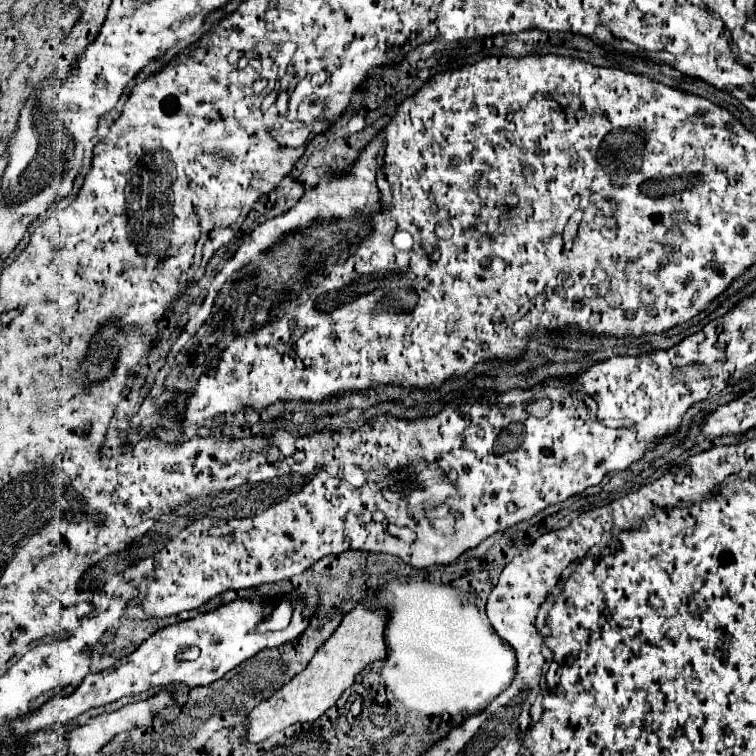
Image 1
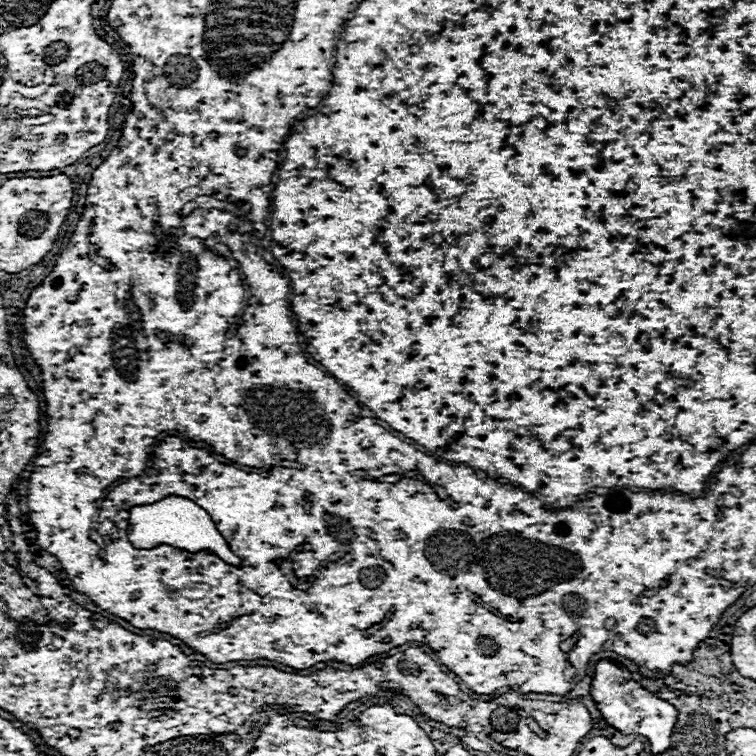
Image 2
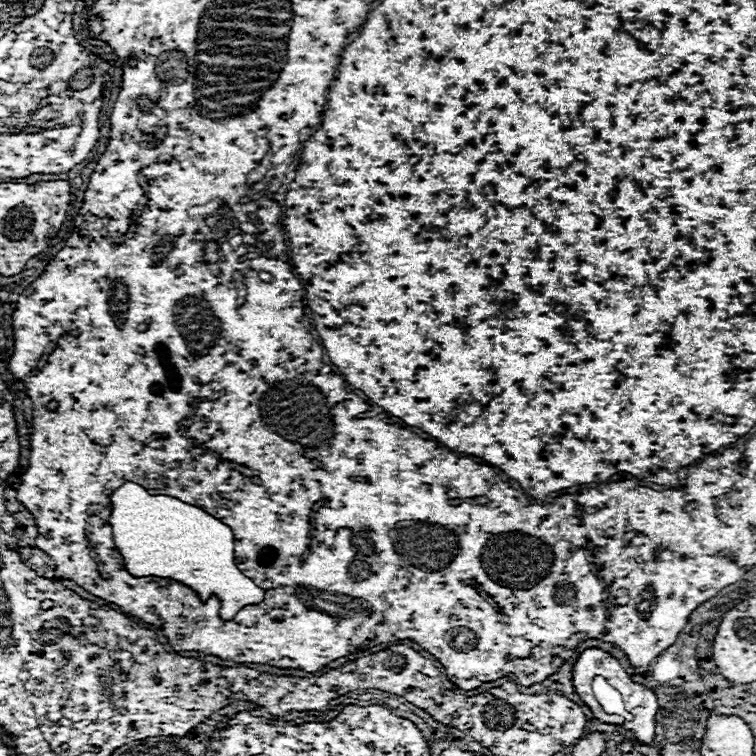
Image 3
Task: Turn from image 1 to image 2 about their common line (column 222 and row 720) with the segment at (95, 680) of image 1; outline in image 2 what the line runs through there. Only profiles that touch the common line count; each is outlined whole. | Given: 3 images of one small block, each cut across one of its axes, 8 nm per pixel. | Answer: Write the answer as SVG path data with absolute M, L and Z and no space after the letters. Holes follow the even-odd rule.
M600 660L594 668L594 676L590 682L590 696L596 702L596 708L600 710L600 714L604 716L604 720L616 728L622 734L640 734L650 742L650 750L652 754L660 754L664 750L668 750L670 746L670 734L676 722L676 708L658 698L656 694L644 690L636 680L632 680L630 672L612 662L612 660Z

